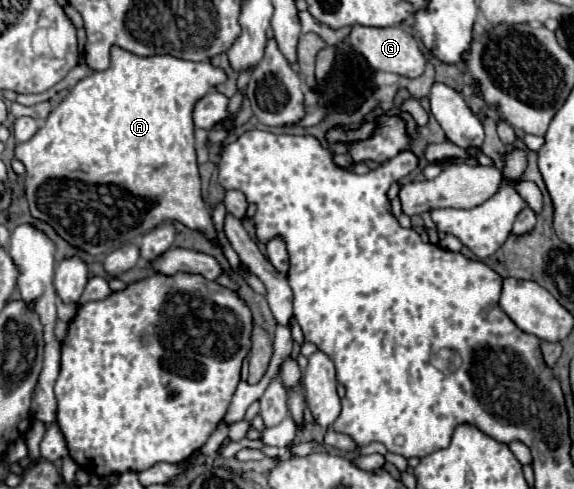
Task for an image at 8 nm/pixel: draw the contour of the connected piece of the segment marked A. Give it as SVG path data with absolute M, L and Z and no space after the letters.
M112 46L110 50L110 68L104 72L94 72L82 78L74 90L58 104L58 108L48 116L44 126L26 142L16 146L16 158L22 160L26 166L26 198L30 204L30 214L54 226L54 230L72 246L86 250L88 254L108 254L126 242L136 240L138 236L150 232L152 228L164 222L180 222L192 230L202 232L210 242L218 242L218 232L212 220L212 214L206 210L202 194L200 194L200 176L198 164L194 164L194 124L192 124L192 110L194 104L204 98L214 86L226 82L226 72L220 66L212 66L210 62L192 62L182 60L170 54L156 54L156 56L136 56L120 46Z

